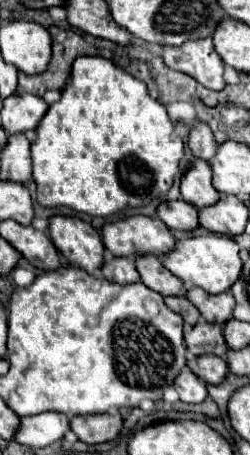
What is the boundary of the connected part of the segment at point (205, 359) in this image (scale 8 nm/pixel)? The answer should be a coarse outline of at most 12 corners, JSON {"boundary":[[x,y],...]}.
{"boundary":[[211,354],[189,362],[193,374],[207,384],[227,376],[227,362]]}

